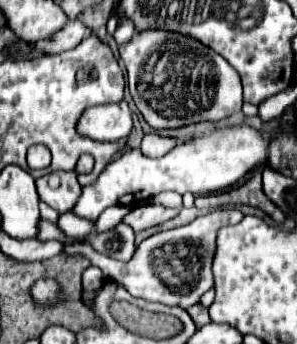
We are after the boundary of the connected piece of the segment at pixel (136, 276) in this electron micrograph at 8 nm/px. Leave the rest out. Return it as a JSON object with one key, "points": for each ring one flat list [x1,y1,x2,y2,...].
{"points":[[217,209,205,217,197,217,193,223,175,227,171,231,161,231,155,233,147,239,143,239,131,261,118,265,112,263,112,259,96,252,89,244,77,239,68,238,57,229,55,223,49,223,45,219,39,219,37,225,37,239,47,241,47,239,59,239,65,243,65,253,85,253,89,257,91,264,99,267,107,279,123,285,133,297,141,297,147,301,157,301,163,305,177,305,177,307,191,307,199,303,199,297,213,287,213,257,217,249,217,231,225,225,237,225,243,219,243,213,237,209]]}

